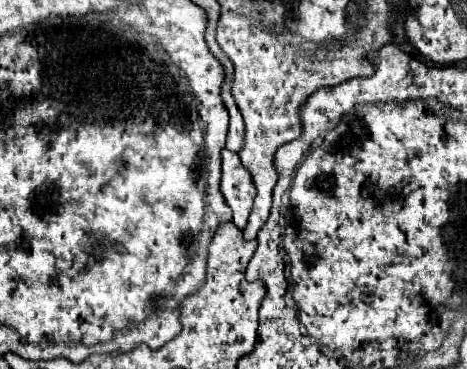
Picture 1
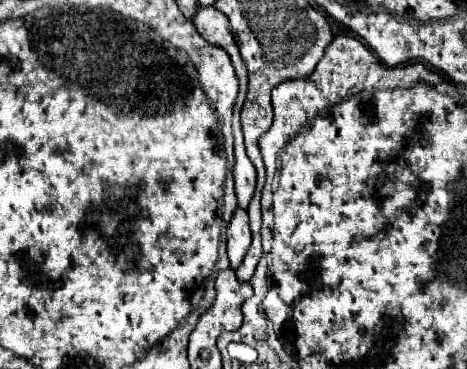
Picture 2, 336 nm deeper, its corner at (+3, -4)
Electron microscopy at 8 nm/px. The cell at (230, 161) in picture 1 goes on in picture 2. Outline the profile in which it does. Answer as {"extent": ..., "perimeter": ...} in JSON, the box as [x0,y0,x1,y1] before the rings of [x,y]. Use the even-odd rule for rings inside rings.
{"extent":[227,207,251,269],"perimeter":[[[237,207],[229,225],[227,225],[227,255],[231,261],[231,269],[237,269],[243,261],[247,249],[251,245],[251,229],[247,211]]]}

